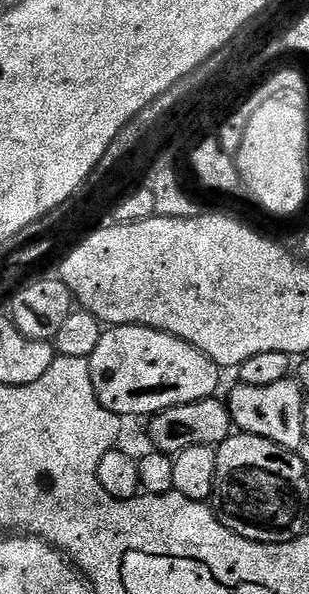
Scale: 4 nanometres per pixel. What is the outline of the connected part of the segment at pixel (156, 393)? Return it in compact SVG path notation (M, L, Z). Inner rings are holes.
M139 325L109 326L87 361L98 401L121 417L151 417L171 407L213 398L222 375L216 362L194 345L155 327Z

